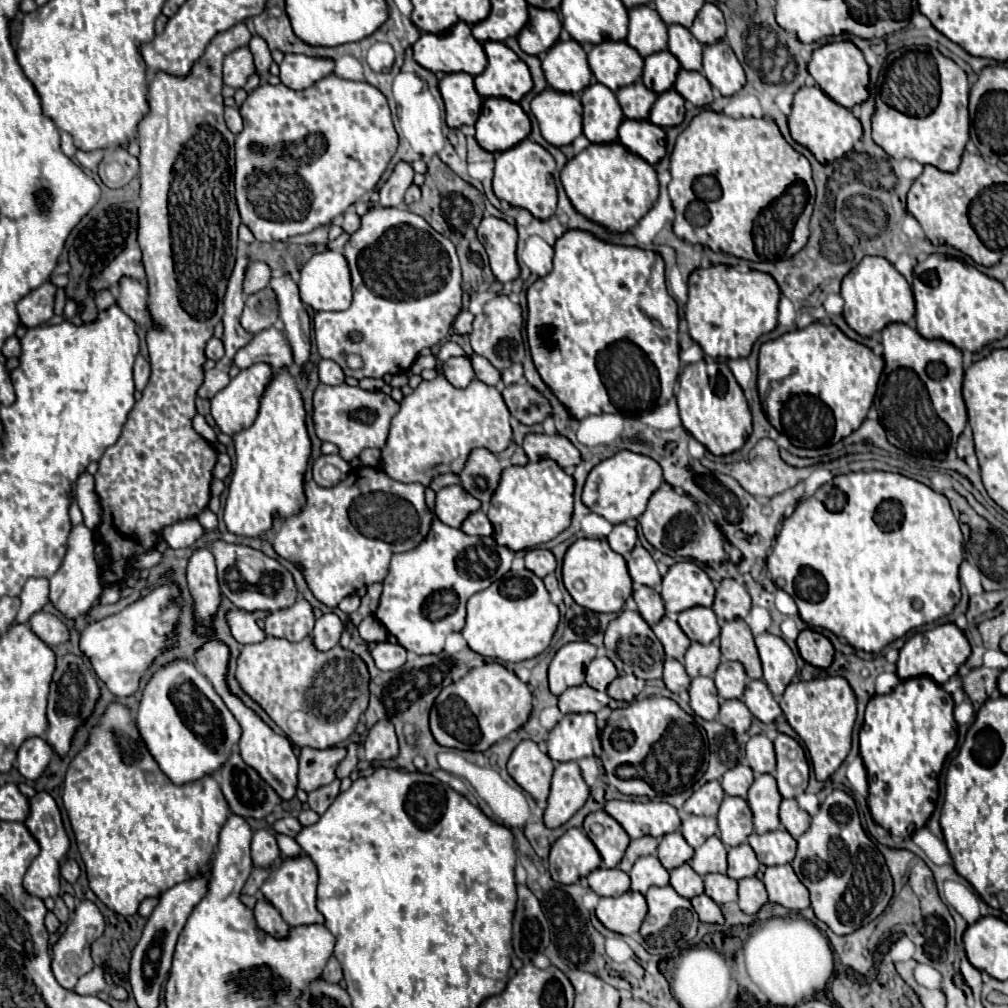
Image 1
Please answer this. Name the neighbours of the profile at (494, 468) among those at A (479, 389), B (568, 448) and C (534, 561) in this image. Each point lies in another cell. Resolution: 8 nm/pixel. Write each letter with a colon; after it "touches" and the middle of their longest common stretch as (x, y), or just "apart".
A: touches (477, 448)
B: apart
C: apart

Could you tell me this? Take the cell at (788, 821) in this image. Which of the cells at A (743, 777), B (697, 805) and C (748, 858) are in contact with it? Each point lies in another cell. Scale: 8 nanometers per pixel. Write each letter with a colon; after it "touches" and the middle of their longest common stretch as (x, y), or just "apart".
A: apart
B: apart
C: apart

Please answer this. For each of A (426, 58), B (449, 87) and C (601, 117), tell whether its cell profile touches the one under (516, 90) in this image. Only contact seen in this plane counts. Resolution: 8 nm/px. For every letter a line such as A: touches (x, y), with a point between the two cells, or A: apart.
A: touches (486, 58)
B: touches (476, 89)
C: apart

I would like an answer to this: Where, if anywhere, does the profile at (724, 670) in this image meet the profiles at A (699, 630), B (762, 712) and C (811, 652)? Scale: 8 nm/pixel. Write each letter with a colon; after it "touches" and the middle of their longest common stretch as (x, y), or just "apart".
A: apart
B: touches (745, 689)
C: apart

